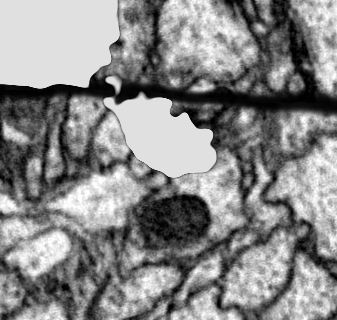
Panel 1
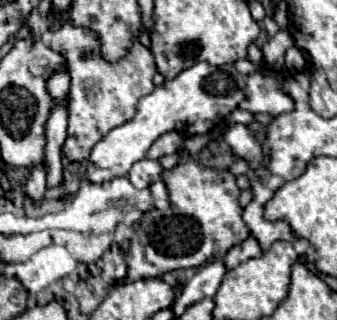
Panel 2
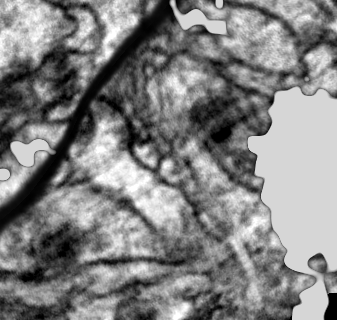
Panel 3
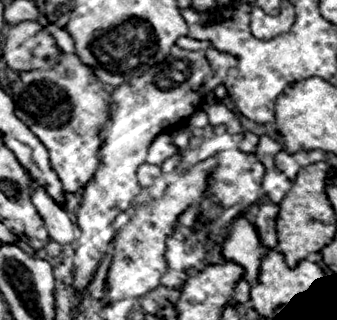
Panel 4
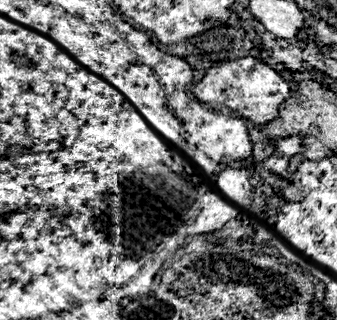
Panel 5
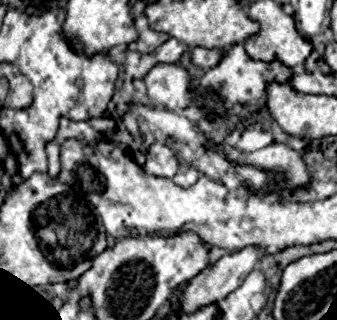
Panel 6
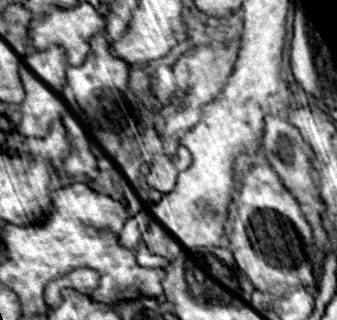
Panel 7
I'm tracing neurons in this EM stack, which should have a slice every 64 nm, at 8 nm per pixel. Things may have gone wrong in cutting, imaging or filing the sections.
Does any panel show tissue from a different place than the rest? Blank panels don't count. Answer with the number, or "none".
5

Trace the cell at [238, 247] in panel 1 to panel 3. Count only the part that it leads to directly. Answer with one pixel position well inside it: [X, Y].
[204, 44]

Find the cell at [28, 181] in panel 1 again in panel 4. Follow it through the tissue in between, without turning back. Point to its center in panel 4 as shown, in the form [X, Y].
[61, 230]

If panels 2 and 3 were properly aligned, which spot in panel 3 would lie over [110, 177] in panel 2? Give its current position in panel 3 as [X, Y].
[189, 207]

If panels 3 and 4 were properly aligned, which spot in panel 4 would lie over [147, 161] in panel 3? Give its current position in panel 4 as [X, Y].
[152, 152]

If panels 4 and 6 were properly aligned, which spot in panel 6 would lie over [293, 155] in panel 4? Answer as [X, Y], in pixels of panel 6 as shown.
[142, 35]

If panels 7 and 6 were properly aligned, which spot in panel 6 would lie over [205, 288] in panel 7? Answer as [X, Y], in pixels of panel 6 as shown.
[42, 223]

